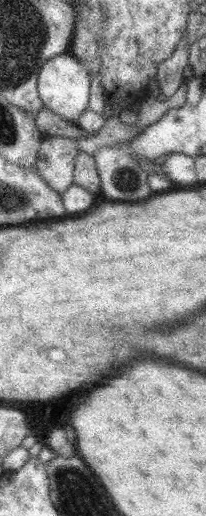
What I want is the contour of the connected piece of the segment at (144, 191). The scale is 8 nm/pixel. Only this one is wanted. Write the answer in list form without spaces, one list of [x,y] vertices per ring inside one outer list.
[[[100,146],[92,158],[99,176],[100,194],[108,200],[134,203],[155,193],[146,172],[118,146]]]

